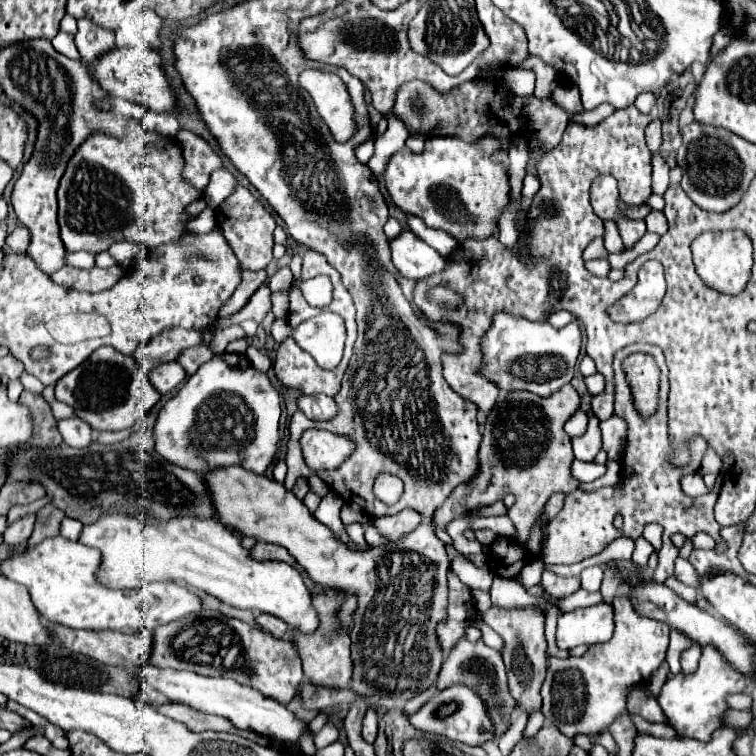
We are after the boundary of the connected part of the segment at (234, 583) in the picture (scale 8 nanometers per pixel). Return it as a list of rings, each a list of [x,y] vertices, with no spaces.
[[[100,515],[94,523],[84,525],[80,543],[94,547],[102,553],[98,565],[98,581],[112,589],[136,589],[150,581],[184,581],[190,587],[196,587],[208,595],[214,595],[226,605],[238,609],[250,609],[258,613],[270,613],[286,621],[288,625],[298,627],[304,633],[312,633],[318,627],[318,615],[310,603],[310,591],[306,589],[300,573],[282,561],[256,561],[250,557],[250,551],[242,547],[242,535],[234,529],[228,529],[216,519],[200,517],[172,517],[170,521],[158,521],[158,517],[146,515]]]

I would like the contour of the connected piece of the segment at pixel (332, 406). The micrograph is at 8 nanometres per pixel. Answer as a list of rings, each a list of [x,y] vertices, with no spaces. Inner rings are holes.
[[[300,395],[298,407],[312,421],[328,421],[330,417],[338,415],[336,401],[326,395]]]

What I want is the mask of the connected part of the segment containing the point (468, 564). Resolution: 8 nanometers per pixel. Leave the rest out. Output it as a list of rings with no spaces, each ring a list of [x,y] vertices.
[[[456,555],[452,559],[452,569],[454,573],[460,577],[462,583],[466,583],[470,589],[480,589],[480,591],[490,591],[490,585],[494,581],[494,573],[484,567],[478,569],[470,559],[466,559],[464,555]]]

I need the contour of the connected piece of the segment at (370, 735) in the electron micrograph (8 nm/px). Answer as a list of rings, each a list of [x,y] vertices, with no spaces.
[[[368,709],[366,715],[364,715],[364,721],[362,721],[362,739],[364,739],[366,743],[374,743],[374,739],[376,739],[376,729],[378,729],[376,711],[374,711],[374,709]]]

